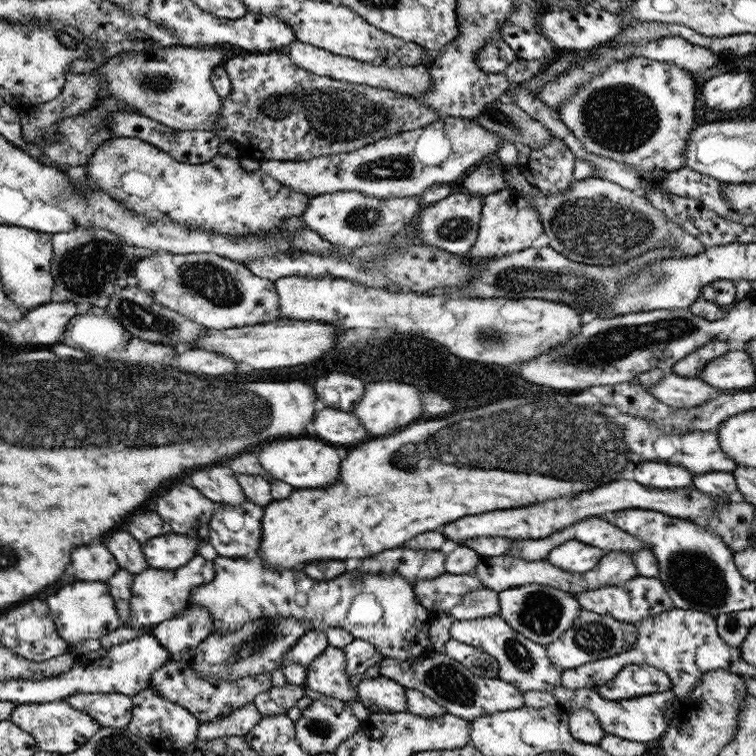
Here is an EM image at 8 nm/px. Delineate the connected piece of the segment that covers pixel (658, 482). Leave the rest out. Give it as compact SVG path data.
M645 461L635 466L633 480L648 488L666 490L693 485L693 474L676 464Z

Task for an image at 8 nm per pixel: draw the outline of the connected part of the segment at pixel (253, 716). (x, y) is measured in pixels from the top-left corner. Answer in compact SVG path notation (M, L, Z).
M254 702L246 704L216 721L202 723L197 741L209 742L224 736L245 736L258 724L261 717Z

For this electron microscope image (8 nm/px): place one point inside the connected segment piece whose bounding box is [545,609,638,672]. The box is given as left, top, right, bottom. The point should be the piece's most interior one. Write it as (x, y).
(592, 636)

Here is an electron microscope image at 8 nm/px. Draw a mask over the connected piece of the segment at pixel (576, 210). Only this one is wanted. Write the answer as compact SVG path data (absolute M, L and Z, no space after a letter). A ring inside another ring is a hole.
M517 165L502 166L508 189L520 195L532 196L534 207L540 213L540 221L544 225L544 233L549 238L548 247L574 262L592 266L622 264L656 246L676 248L676 251L690 256L706 249L698 237L690 235L682 225L668 219L664 211L656 209L647 196L640 196L614 181L600 177L574 180L568 188L544 195L524 178Z

